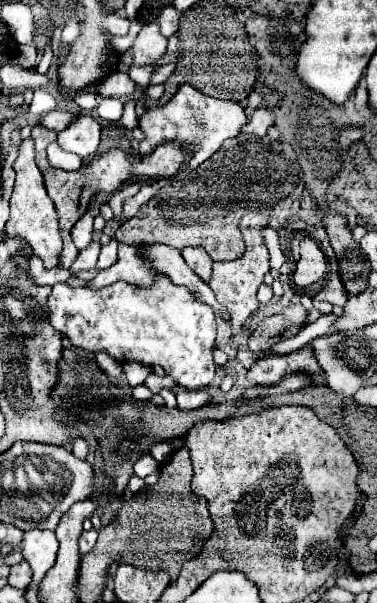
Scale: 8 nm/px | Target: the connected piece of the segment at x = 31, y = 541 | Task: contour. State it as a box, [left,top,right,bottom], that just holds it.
[23,531,57,585]

